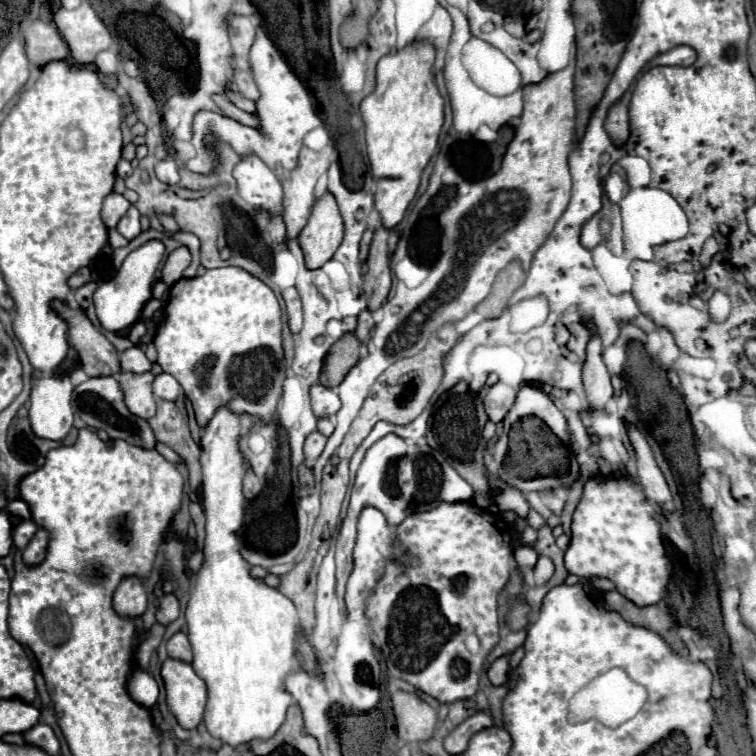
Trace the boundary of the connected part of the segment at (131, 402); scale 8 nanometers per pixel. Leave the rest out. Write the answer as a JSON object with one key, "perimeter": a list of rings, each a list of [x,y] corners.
{"perimeter":[[[121,372],[119,374],[119,384],[121,392],[125,396],[125,404],[131,414],[149,420],[155,416],[155,396],[151,392],[151,382],[153,382],[151,372],[143,374],[133,374],[133,372]]]}

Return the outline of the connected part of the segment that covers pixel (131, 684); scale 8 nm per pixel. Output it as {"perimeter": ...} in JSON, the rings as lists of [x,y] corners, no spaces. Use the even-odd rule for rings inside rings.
{"perimeter":[[[135,670],[131,674],[131,680],[127,682],[127,690],[131,692],[131,698],[145,708],[153,708],[159,696],[159,686],[155,678],[145,670]]]}

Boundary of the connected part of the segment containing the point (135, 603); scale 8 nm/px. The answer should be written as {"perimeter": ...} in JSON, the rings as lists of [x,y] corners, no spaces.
{"perimeter":[[[127,576],[121,580],[121,584],[117,586],[115,594],[113,594],[113,608],[121,614],[121,616],[141,616],[147,608],[147,592],[145,592],[145,584],[139,576]]]}

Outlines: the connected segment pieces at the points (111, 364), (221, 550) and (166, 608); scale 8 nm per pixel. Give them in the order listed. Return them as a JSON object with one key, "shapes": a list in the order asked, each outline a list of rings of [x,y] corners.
{"shapes":[[[[53,300],[51,308],[67,322],[69,346],[79,356],[81,368],[87,376],[109,376],[119,372],[119,356],[105,334],[93,326],[85,310],[71,308],[65,300]]],[[[219,406],[215,416],[207,422],[201,436],[201,468],[203,468],[203,508],[205,508],[205,546],[203,546],[203,566],[199,570],[197,584],[191,592],[185,618],[189,628],[189,640],[193,646],[193,668],[205,680],[209,690],[209,700],[205,708],[207,730],[223,740],[225,744],[243,744],[253,738],[271,738],[279,724],[285,720],[285,712],[293,698],[285,692],[283,680],[289,670],[297,664],[295,640],[297,640],[297,612],[289,598],[285,598],[275,588],[269,588],[259,578],[249,576],[249,564],[243,564],[237,546],[237,530],[243,524],[245,496],[241,492],[241,482],[245,476],[245,458],[241,454],[239,442],[245,434],[243,414]]],[[[173,594],[163,596],[159,610],[157,610],[157,622],[159,624],[171,624],[179,616],[179,602]]]]}

